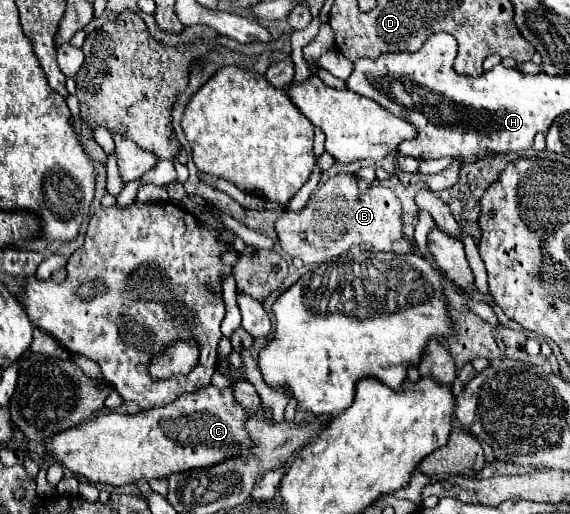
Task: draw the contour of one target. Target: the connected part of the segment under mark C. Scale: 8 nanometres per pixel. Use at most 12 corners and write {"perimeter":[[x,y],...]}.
{"perimeter":[[213,385],[47,439],[91,483],[249,459],[249,413]]}

